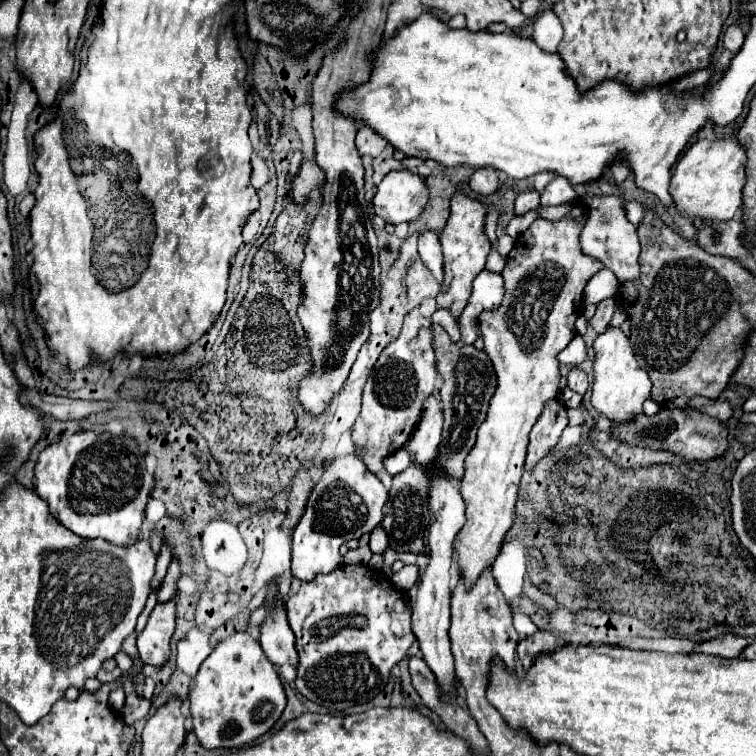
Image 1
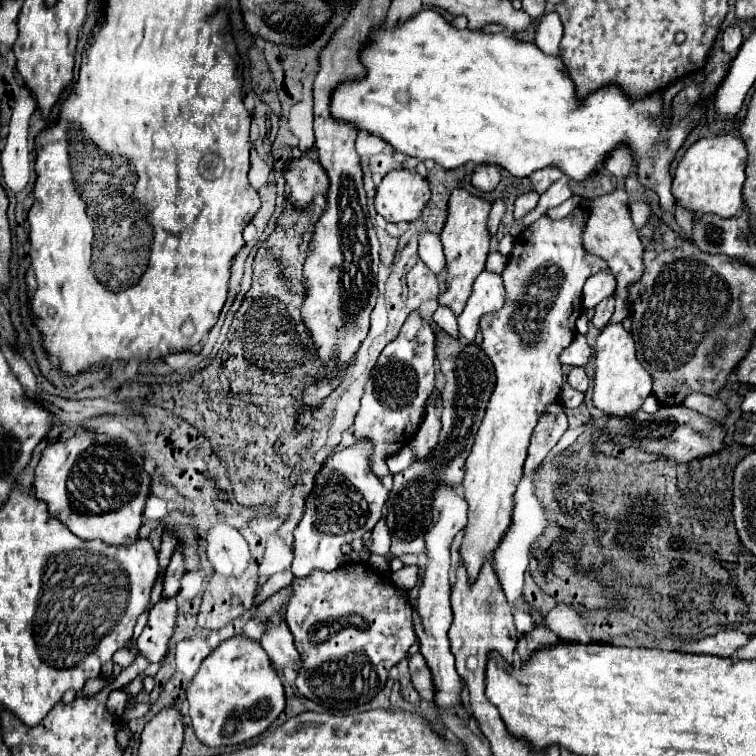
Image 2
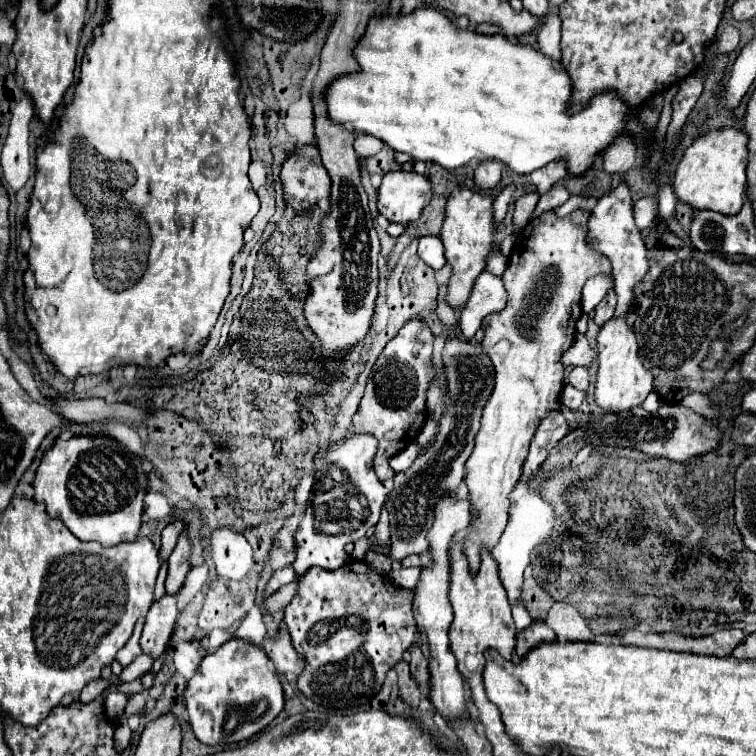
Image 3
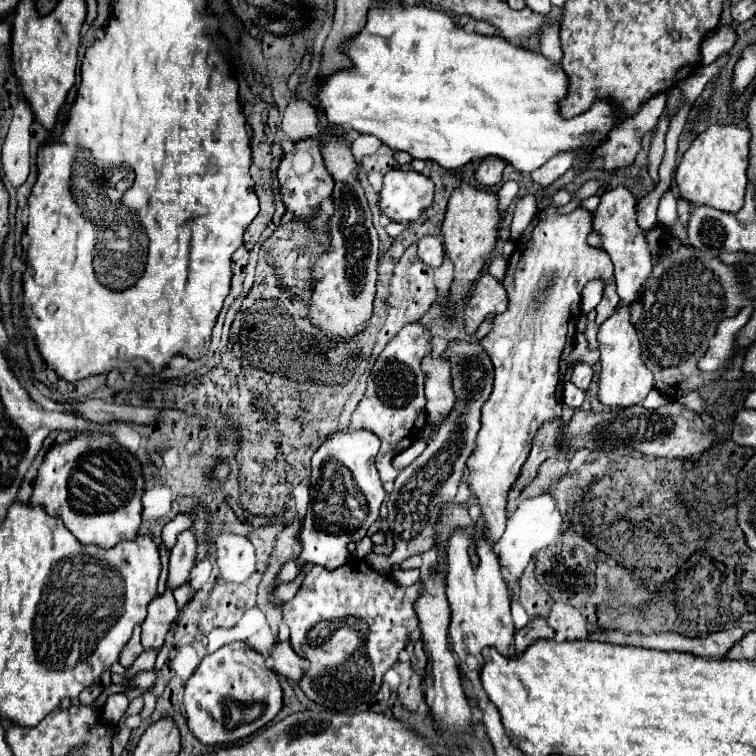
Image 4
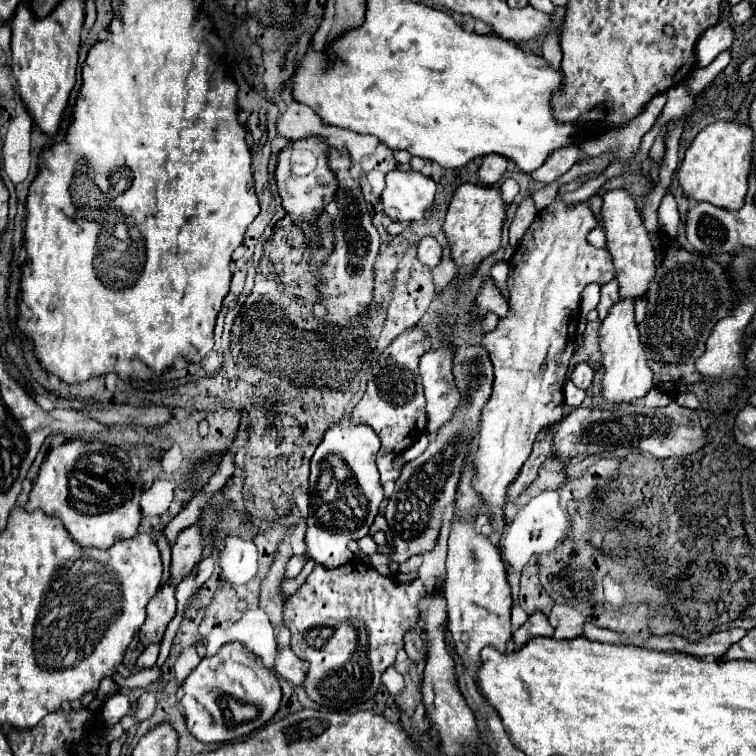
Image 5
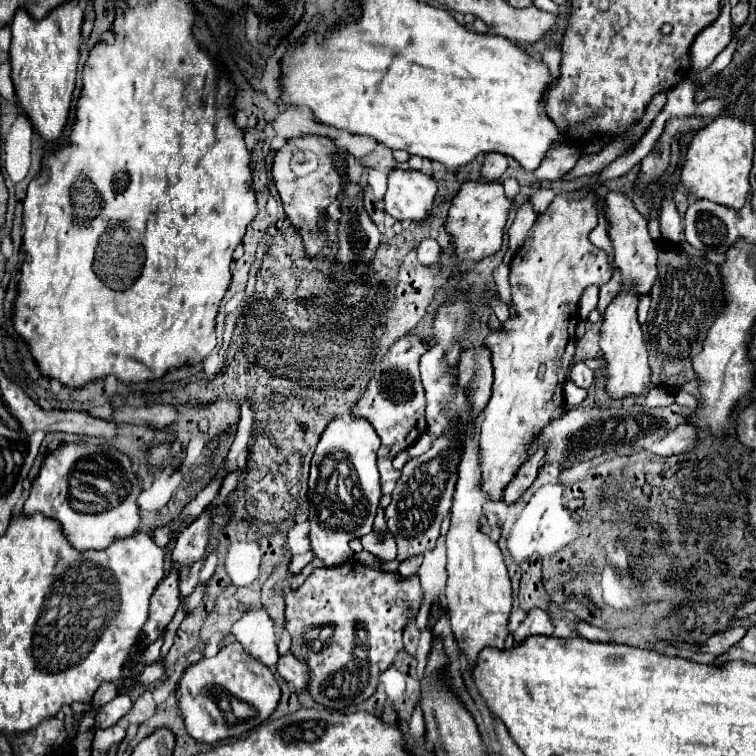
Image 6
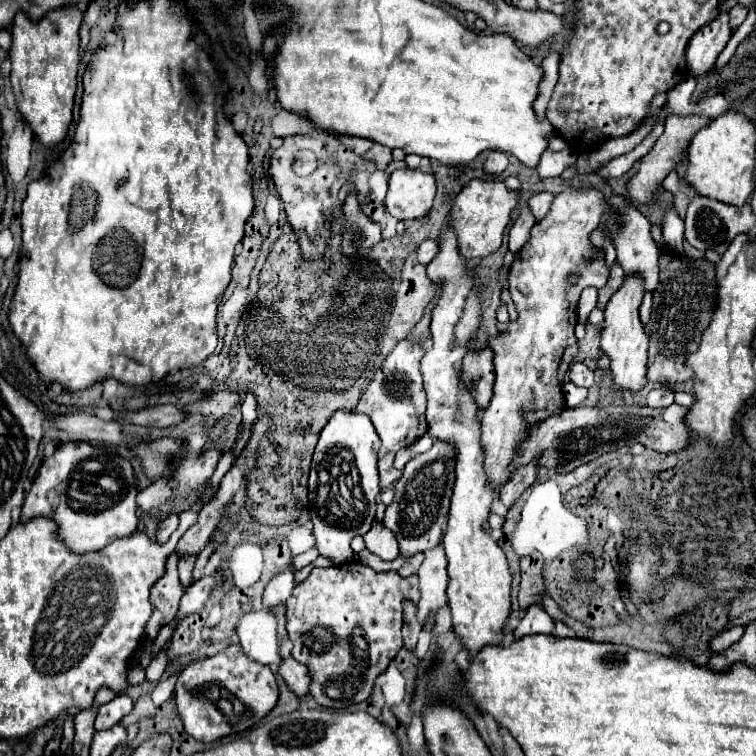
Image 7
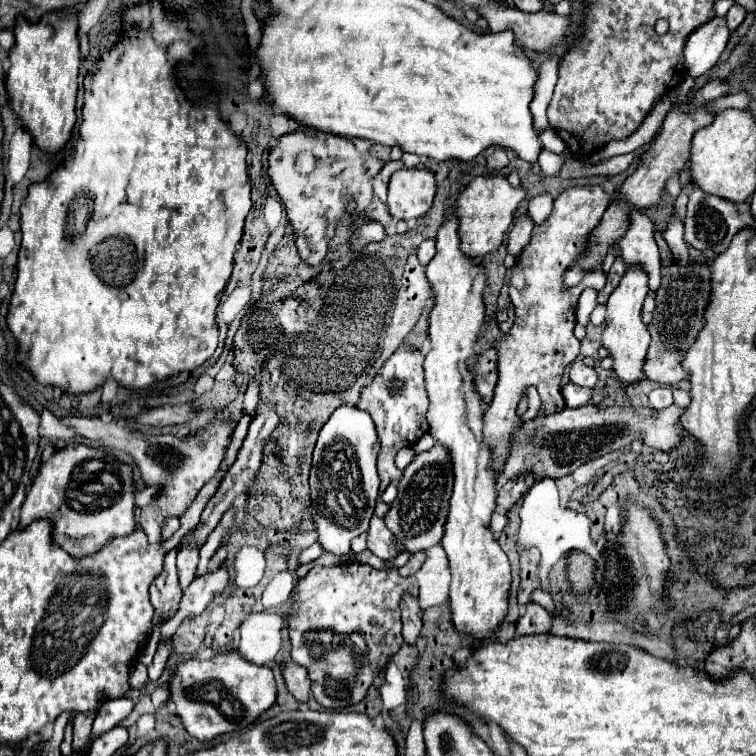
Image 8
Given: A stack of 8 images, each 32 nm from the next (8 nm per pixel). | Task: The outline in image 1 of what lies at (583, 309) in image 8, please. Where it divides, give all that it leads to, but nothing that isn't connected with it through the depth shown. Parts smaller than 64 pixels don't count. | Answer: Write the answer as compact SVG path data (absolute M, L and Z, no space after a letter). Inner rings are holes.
M602 268L598 274L594 274L586 288L584 288L584 302L586 304L598 304L606 298L614 298L618 292L618 280L616 276L608 270L608 268Z

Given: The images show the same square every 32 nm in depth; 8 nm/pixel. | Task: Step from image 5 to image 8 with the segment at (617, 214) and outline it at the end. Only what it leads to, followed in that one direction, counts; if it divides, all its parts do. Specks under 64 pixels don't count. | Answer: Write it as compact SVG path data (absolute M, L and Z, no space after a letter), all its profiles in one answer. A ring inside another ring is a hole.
M634 212L630 218L630 228L624 234L624 238L618 244L620 256L626 260L626 266L632 264L640 264L648 274L650 274L650 290L656 292L656 288L660 288L660 252L654 240L654 232L656 226L652 224L652 220L646 214Z

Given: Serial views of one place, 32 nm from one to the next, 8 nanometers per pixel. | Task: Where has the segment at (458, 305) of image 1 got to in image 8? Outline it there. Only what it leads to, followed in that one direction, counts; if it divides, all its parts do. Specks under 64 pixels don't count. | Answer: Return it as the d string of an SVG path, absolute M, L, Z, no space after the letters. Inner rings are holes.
M478 176L474 178L458 198L456 214L460 218L460 248L464 254L476 258L496 250L508 228L514 224L514 212L518 210L520 202L526 198L528 190L524 186L510 186L506 176Z

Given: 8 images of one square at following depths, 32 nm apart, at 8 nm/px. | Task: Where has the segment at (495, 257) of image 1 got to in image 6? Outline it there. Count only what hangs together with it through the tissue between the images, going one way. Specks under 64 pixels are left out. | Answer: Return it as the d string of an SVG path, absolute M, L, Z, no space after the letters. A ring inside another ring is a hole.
M502 263L494 270L494 280L496 282L500 299L509 306L510 317L515 317L516 312L512 306L511 290L509 284L509 265Z

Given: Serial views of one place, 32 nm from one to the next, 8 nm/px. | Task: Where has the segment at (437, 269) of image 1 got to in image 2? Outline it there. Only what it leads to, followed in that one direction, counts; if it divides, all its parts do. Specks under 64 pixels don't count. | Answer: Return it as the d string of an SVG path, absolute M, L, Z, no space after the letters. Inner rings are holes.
M430 232L420 236L418 256L424 260L424 264L426 264L434 274L438 274L438 272L444 268L444 264L446 264L440 238L438 238L436 234L430 234Z

